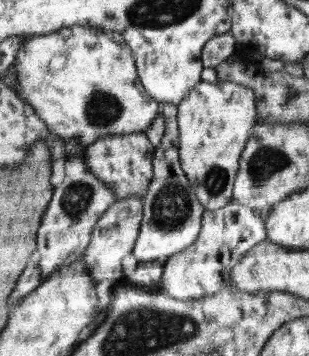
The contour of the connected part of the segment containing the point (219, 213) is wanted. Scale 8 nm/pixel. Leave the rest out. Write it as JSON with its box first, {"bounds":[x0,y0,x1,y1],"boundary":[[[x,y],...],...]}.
{"bounds":[157,201,267,300],"boundary":[[[233,201],[218,210],[206,210],[199,239],[193,246],[167,259],[157,289],[177,300],[196,300],[215,294],[232,284],[230,273],[234,266],[267,236],[260,214],[246,205]]]}

